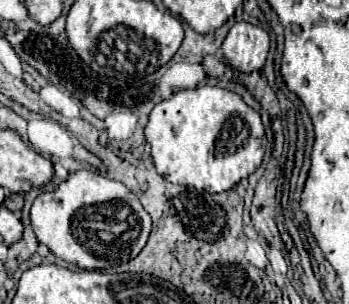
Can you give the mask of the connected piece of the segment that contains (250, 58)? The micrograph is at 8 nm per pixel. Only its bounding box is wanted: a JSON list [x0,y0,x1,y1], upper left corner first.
[222,21,270,73]

